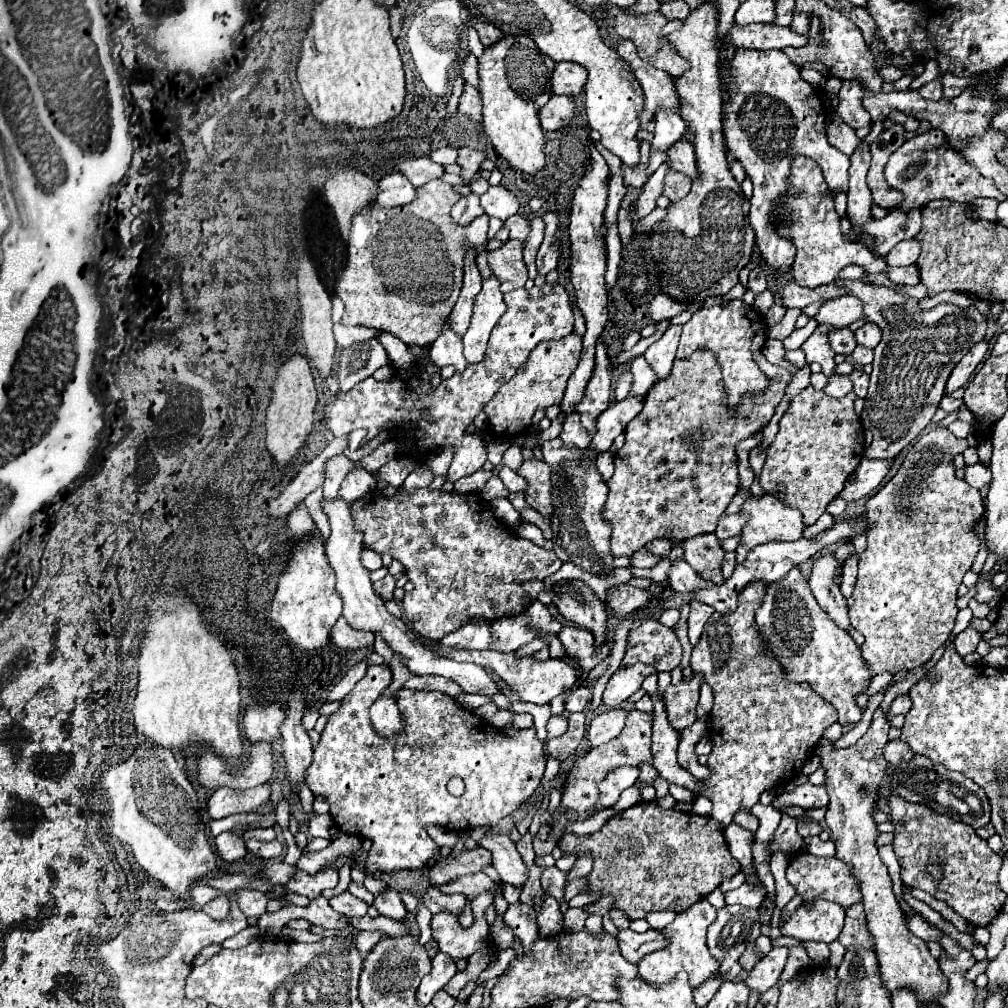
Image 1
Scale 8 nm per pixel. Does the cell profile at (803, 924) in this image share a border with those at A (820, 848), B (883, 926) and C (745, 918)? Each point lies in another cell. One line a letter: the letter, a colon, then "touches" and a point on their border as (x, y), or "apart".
A: apart
B: apart
C: apart

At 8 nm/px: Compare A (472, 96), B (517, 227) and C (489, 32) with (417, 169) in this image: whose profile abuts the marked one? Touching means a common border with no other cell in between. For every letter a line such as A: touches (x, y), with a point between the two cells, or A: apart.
A: apart
B: apart
C: apart

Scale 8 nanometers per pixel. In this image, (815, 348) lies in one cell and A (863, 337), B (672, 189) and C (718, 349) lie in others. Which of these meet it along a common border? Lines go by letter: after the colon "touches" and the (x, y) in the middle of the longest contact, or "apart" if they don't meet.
A: apart
B: apart
C: apart

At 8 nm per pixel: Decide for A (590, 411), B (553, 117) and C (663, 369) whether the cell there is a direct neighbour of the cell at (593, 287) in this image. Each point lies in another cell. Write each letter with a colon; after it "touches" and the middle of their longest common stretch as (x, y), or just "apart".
A: touches (590, 377)
B: apart
C: apart

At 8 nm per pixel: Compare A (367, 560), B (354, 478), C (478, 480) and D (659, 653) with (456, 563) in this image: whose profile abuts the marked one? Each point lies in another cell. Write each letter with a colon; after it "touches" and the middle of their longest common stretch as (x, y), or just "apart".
A: touches (373, 550)
B: touches (362, 497)
C: touches (465, 493)
D: apart

